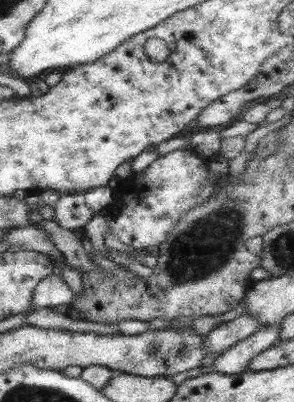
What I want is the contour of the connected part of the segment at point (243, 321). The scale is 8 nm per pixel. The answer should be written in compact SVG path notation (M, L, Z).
M247 314L225 324L222 323L207 333L206 352L208 355L223 354L261 328L258 319Z

